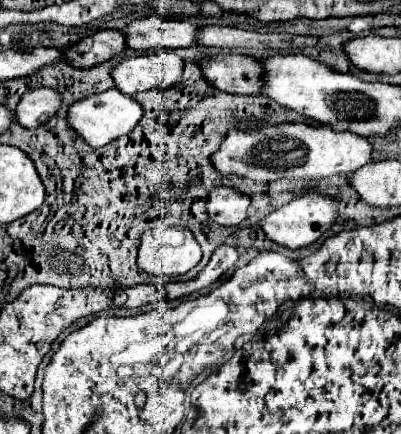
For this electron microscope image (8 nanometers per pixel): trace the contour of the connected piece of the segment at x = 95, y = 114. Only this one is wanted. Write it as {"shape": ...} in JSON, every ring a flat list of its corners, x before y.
{"shape":[[108,89,104,93,90,95,78,103,74,103,68,113,68,123,72,129,78,131,78,135,82,135,86,139,88,145,102,147,122,135,128,135,142,117,144,117,144,109,132,95,126,95,120,89]]}

